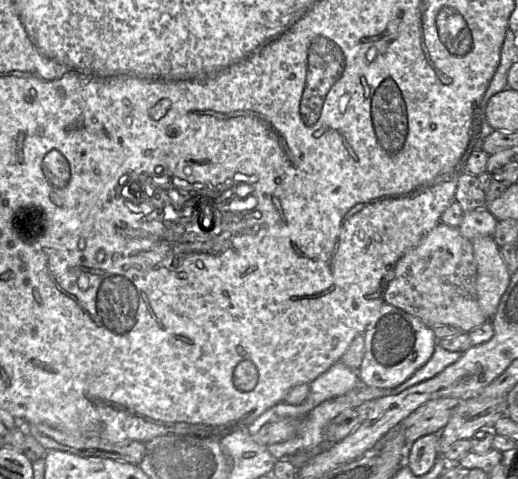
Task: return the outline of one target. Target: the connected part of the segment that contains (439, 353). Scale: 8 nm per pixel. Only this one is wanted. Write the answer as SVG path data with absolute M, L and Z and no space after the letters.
M436 344L431 358L407 380L393 388L392 395L397 395L420 382L433 378L446 367L455 363L461 355L460 352L447 351Z

